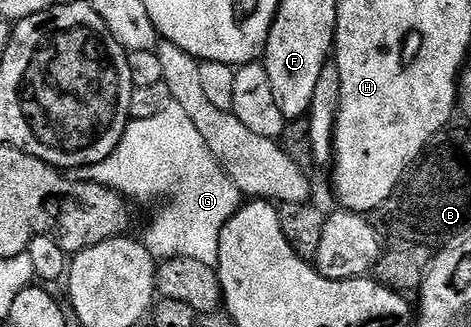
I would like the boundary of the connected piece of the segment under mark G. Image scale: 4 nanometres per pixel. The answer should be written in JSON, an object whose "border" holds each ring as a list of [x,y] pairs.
{"border":[[[171,100],[164,111],[138,119],[133,118],[126,125],[125,133],[116,151],[97,165],[87,166],[84,177],[98,185],[117,190],[123,197],[135,201],[172,199],[156,215],[150,229],[144,236],[144,244],[156,259],[190,256],[211,266],[217,266],[220,239],[228,219],[244,204],[244,194],[238,184],[231,179],[225,169],[211,154],[204,135],[200,134],[196,123],[188,115],[187,109],[179,101]]]}

